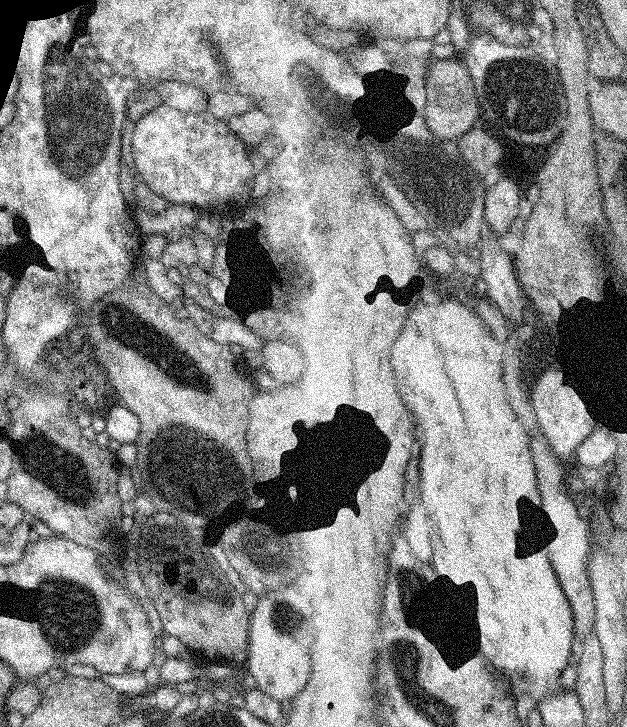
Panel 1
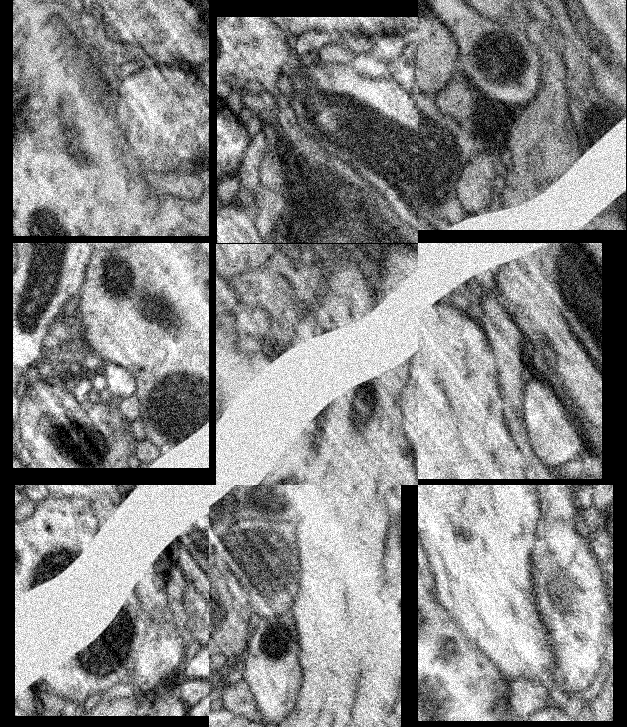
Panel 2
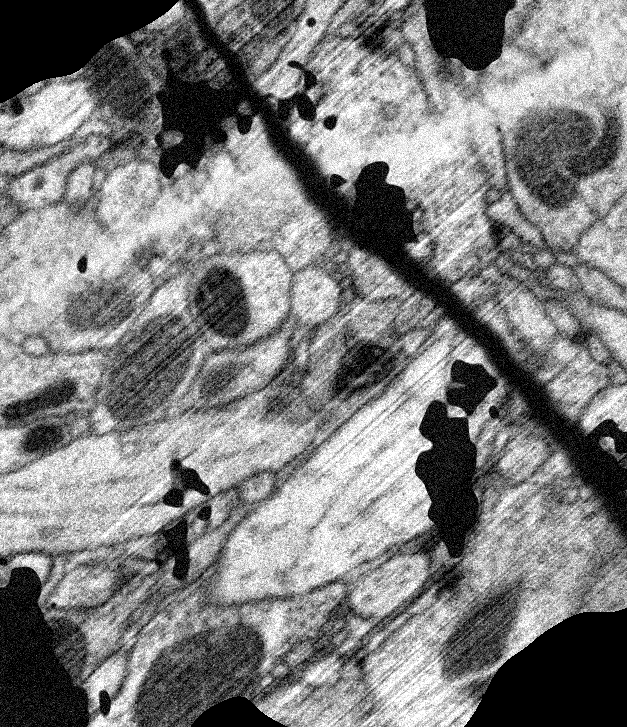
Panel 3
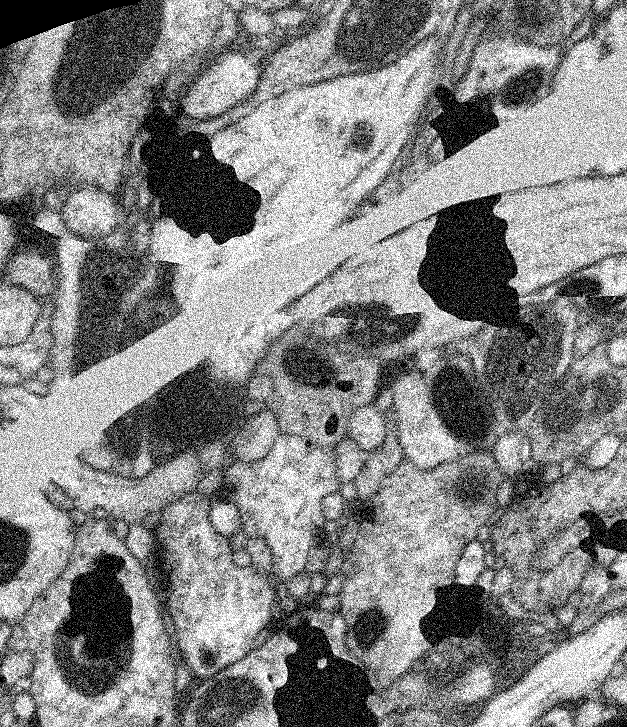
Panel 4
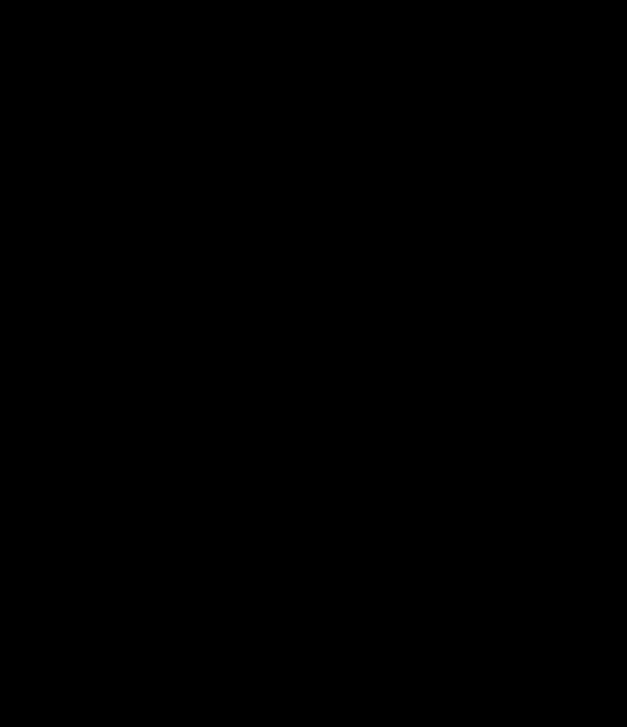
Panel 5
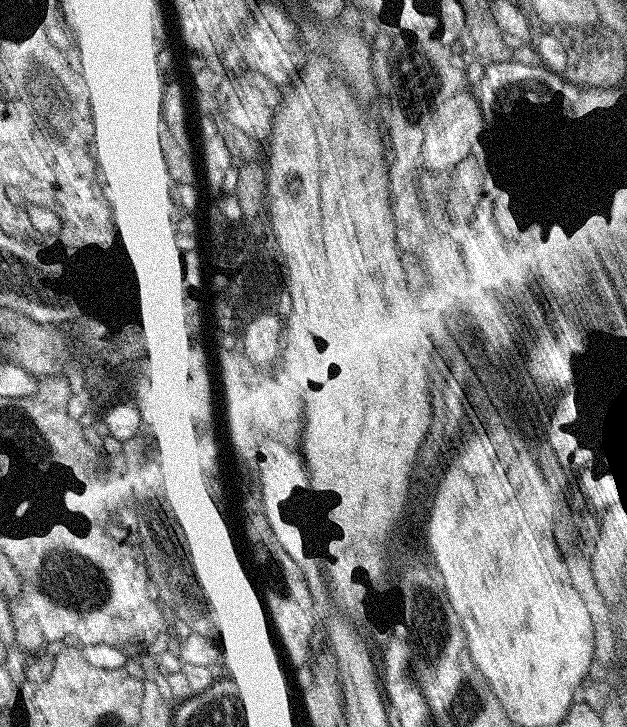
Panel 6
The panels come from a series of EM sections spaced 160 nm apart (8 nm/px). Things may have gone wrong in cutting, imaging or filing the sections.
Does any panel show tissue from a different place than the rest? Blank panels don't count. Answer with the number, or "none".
none

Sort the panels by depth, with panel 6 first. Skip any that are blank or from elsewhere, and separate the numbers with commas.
6, 1, 2, 4, 3

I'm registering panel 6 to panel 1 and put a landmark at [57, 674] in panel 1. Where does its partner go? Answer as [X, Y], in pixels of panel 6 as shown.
[66, 656]

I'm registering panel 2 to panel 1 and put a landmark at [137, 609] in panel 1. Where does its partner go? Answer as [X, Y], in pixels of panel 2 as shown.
[169, 612]

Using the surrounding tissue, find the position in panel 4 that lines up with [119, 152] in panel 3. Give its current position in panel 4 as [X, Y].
[558, 588]

